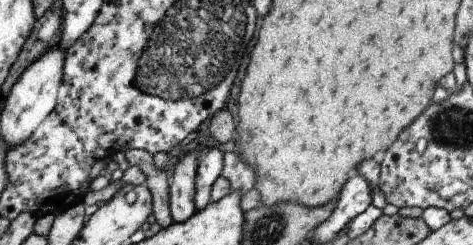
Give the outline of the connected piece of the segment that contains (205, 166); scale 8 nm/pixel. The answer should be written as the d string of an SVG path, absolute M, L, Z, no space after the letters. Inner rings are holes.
M210 139L206 147L201 148L203 156L196 166L196 177L194 178L194 186L197 188L197 199L194 201L196 211L200 211L211 202L209 190L221 172L222 154L217 150L217 144Z

